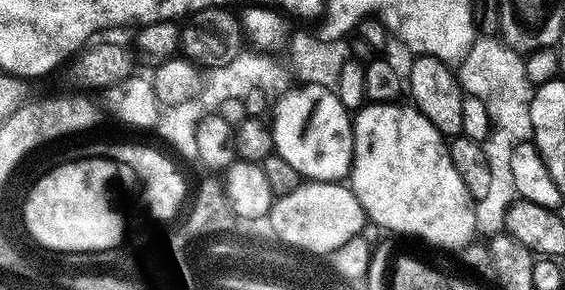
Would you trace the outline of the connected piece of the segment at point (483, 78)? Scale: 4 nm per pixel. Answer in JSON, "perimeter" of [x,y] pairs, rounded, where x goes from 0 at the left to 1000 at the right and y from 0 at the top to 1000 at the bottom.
{"perimeter":[[[844,128],[821,200],[812,207],[811,269],[827,324],[846,334],[846,348],[860,362],[871,421],[871,455],[853,497],[867,569],[867,641],[860,679],[841,690],[844,800],[869,817],[894,793],[896,734],[917,686],[903,586],[903,528],[910,528],[910,500],[942,479],[938,362],[945,293],[931,266],[927,190],[885,128]]]}

